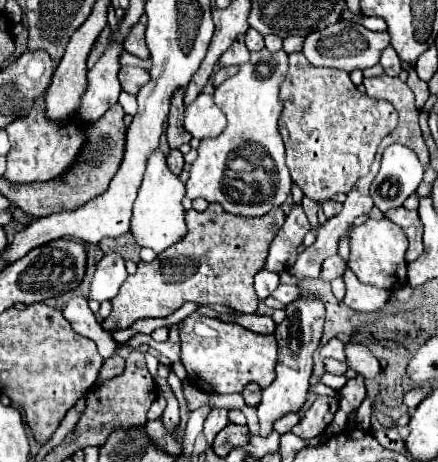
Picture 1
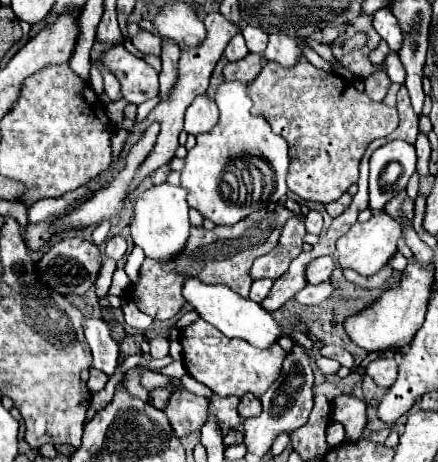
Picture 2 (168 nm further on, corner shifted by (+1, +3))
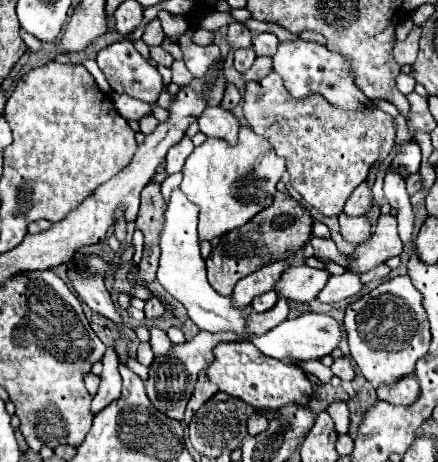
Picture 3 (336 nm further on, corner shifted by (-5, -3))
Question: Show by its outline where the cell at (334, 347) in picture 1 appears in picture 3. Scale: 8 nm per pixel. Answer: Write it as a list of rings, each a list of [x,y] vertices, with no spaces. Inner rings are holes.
[[[340,357],[340,359],[334,359],[332,363],[332,371],[334,375],[338,375],[342,381],[352,381],[354,379],[354,367],[352,367],[352,361],[348,357]]]

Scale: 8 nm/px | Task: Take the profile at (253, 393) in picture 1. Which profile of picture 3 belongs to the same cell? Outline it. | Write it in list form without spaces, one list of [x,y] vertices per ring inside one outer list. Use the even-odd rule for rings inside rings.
[[[256,413],[248,419],[248,433],[250,435],[258,435],[260,431],[264,431],[268,427],[268,419],[262,413]]]

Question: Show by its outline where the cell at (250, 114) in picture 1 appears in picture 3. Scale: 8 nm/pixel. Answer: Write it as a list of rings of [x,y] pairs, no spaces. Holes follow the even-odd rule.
[[[240,125],[238,143],[230,145],[224,139],[208,137],[192,151],[182,169],[182,193],[200,207],[198,233],[200,239],[214,239],[232,229],[246,225],[254,215],[272,205],[276,185],[286,173],[286,159],[278,157],[274,147],[262,135],[256,135],[250,125]]]

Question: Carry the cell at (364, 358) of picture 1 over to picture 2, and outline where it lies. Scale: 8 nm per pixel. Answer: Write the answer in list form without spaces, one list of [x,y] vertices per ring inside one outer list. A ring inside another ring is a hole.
[[[376,359],[366,367],[366,373],[374,379],[378,387],[390,387],[396,381],[398,375],[398,365],[394,359]]]

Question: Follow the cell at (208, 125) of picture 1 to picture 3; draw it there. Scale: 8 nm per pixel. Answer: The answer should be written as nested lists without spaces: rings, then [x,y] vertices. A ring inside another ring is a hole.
[[[220,105],[206,107],[206,111],[198,119],[198,125],[206,137],[220,137],[230,143],[236,143],[238,139],[238,119]]]

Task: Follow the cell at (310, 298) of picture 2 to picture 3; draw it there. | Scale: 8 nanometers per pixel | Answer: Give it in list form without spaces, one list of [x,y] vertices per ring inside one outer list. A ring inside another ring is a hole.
[[[346,271],[342,275],[332,275],[316,299],[322,303],[338,303],[358,295],[360,289],[362,289],[360,279],[350,275],[350,271]]]

